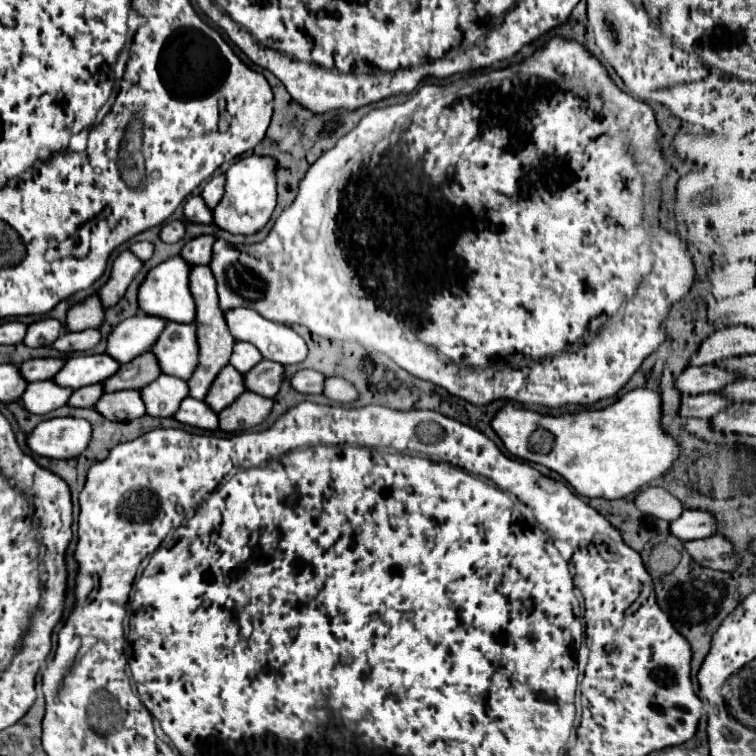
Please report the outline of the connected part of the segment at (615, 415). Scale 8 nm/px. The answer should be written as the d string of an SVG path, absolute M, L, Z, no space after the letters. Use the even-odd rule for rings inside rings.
M634 389L602 409L560 413L558 417L540 415L538 411L520 409L508 403L496 411L490 425L514 457L546 465L560 473L578 495L620 499L660 477L678 457L678 445L662 431L660 419L660 397L648 389ZM538 427L548 429L554 435L554 445L548 455L528 451L528 437Z

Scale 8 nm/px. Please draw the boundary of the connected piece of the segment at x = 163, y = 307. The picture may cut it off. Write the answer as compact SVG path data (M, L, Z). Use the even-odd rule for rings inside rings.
M172 257L150 269L146 279L138 287L138 309L144 315L162 317L166 321L190 323L192 317L196 317L196 305L192 305L192 295L188 293L188 269L190 265L184 265L180 257Z

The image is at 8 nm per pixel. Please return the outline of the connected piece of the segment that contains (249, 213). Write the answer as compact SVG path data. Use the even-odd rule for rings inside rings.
M244 157L226 171L224 197L212 211L214 225L232 235L254 235L268 221L276 207L276 161L268 157Z

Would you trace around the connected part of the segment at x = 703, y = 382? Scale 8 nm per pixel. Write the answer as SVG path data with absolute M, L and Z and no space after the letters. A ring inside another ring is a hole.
M702 365L702 367L686 367L674 385L682 395L700 395L718 391L720 387L732 383L732 379L736 377L724 373L724 369L716 365Z

